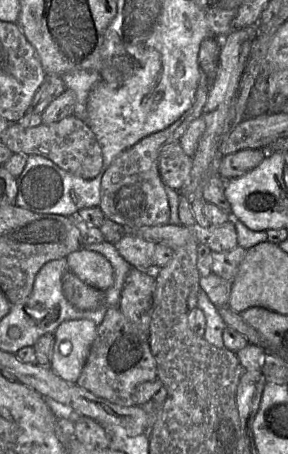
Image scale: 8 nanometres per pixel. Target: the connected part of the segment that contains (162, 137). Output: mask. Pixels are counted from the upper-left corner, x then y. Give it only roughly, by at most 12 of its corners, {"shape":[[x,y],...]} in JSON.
{"shape":[[201,71],[192,107],[113,160],[99,208],[127,229],[169,224],[159,154],[202,115]]}

